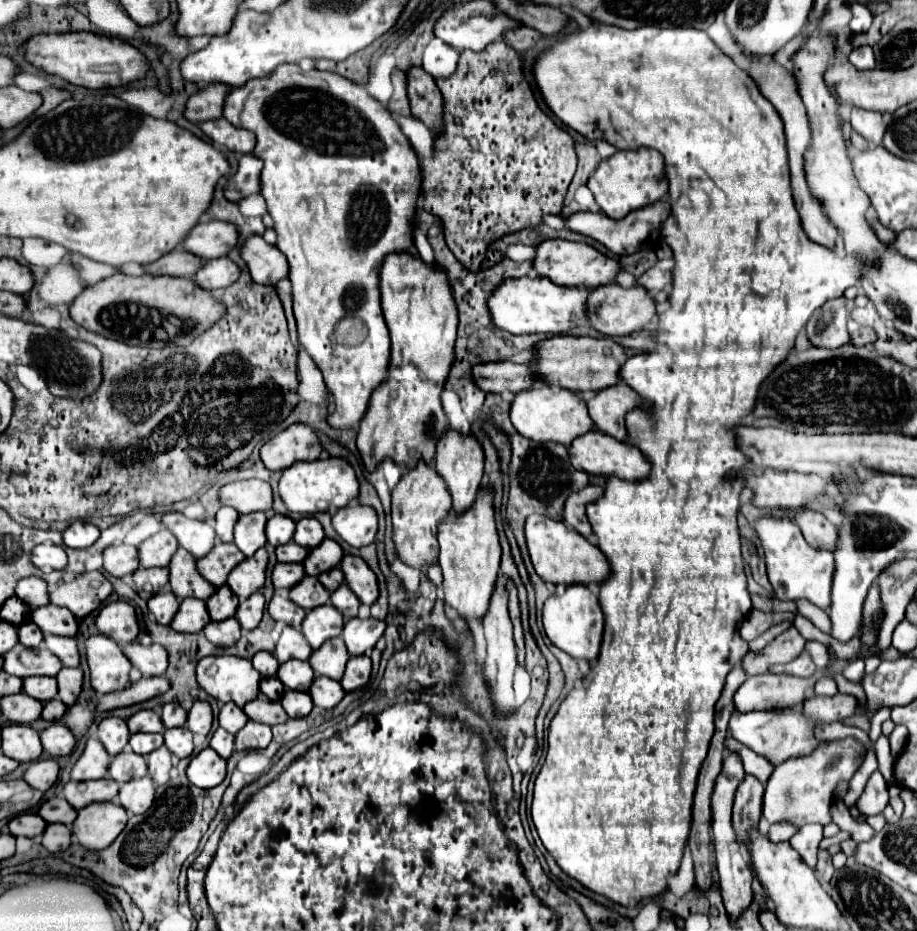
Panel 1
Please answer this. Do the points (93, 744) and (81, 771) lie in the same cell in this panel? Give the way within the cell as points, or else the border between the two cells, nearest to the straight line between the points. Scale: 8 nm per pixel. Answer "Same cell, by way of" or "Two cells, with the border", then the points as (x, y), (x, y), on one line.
Same cell, by way of (89, 758)

